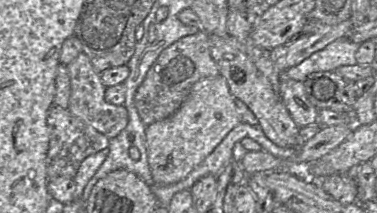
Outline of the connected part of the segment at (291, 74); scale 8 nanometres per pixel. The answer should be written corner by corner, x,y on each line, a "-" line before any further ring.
346,37
339,38
313,53
300,64
283,72
281,79
303,82
312,73
331,72
340,66
355,65
357,64
355,54
359,45

